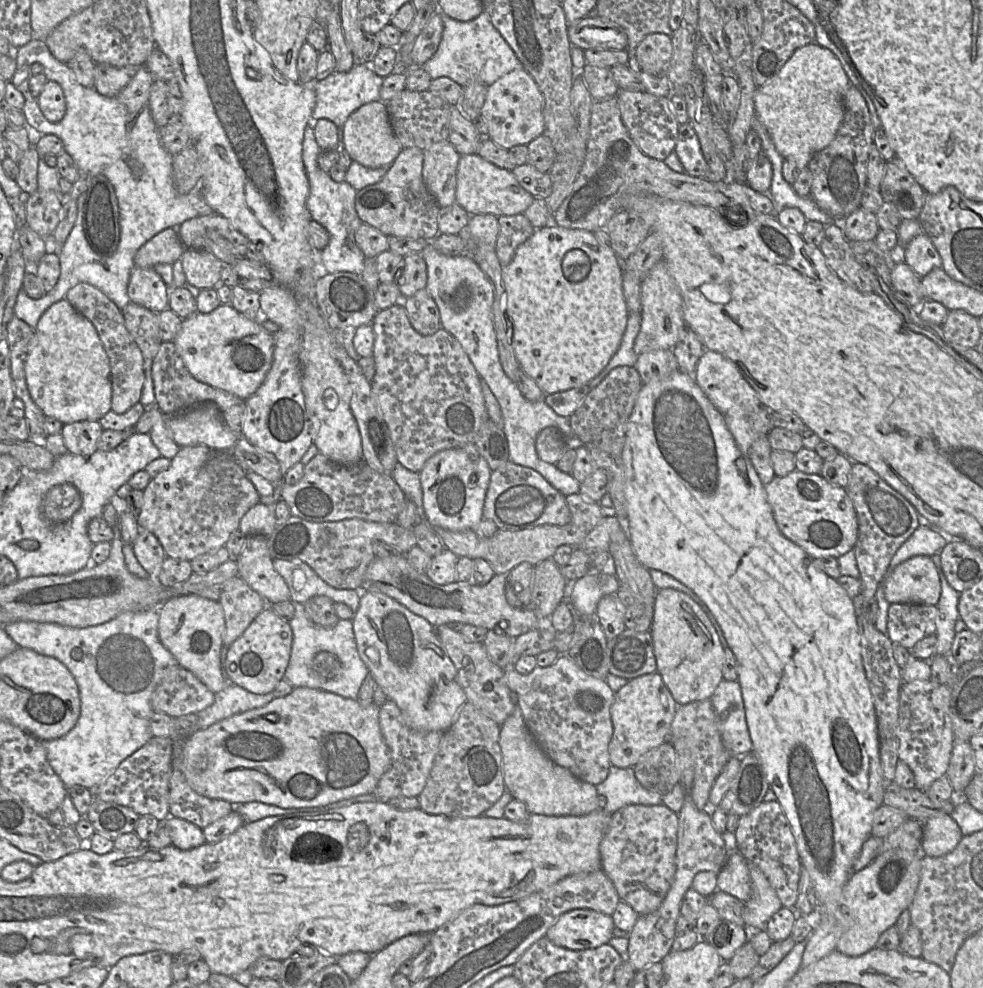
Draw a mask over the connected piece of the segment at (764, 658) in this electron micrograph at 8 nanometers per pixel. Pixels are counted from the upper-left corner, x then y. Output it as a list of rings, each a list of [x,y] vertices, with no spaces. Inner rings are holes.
[[[679,370],[673,374],[668,379],[653,381],[651,383],[645,384],[642,386],[641,390],[638,393],[634,409],[630,415],[628,424],[627,424],[627,432],[625,437],[625,445],[622,453],[623,460],[623,470],[625,475],[625,498],[626,498],[626,509],[627,509],[627,518],[618,519],[621,525],[621,529],[626,533],[628,539],[630,540],[632,549],[639,560],[639,562],[649,569],[656,569],[663,573],[666,573],[689,589],[691,589],[697,596],[701,598],[701,600],[707,605],[715,619],[719,623],[725,639],[728,643],[729,648],[732,650],[736,660],[737,660],[737,671],[738,678],[737,681],[741,686],[746,722],[750,734],[750,738],[753,744],[753,750],[757,753],[760,758],[766,779],[770,788],[773,790],[777,797],[777,801],[781,805],[784,813],[788,819],[790,824],[792,833],[794,835],[797,851],[800,857],[800,861],[802,867],[808,872],[811,880],[814,883],[816,893],[819,898],[819,914],[820,914],[820,922],[818,926],[813,930],[811,935],[806,940],[805,951],[802,956],[801,967],[809,966],[823,957],[827,956],[829,953],[836,950],[836,945],[841,937],[841,924],[839,920],[835,917],[835,913],[837,909],[840,907],[840,898],[842,895],[843,887],[848,882],[851,874],[853,873],[853,864],[859,856],[862,846],[864,842],[871,836],[873,819],[876,810],[883,804],[884,799],[884,791],[885,791],[885,781],[882,773],[882,766],[880,761],[880,746],[879,746],[879,737],[877,730],[877,719],[874,708],[874,703],[872,699],[872,694],[870,691],[870,687],[868,684],[868,680],[866,678],[865,669],[862,662],[861,656],[861,645],[860,645],[860,635],[858,632],[858,624],[857,618],[855,614],[855,609],[853,605],[853,600],[848,596],[846,591],[839,585],[836,579],[830,577],[822,570],[820,570],[816,565],[814,558],[809,556],[799,545],[792,542],[788,538],[786,538],[778,529],[777,524],[774,520],[772,508],[768,503],[765,486],[761,482],[754,466],[748,457],[743,456],[739,448],[737,447],[735,440],[727,428],[723,415],[715,408],[715,406],[709,401],[709,399],[705,396],[702,390],[698,387],[694,380],[694,376],[689,376],[680,372]]]

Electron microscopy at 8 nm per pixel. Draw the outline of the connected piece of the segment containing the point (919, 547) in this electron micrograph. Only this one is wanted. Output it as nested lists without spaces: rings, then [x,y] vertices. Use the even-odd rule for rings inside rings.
[[[921,524],[897,550],[890,562],[888,572],[911,557],[919,555],[931,557],[940,554],[943,547],[951,541],[954,541],[954,538],[944,538],[935,527]]]

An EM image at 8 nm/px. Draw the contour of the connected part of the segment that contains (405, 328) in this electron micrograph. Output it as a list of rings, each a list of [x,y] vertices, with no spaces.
[[[403,302],[377,311],[371,326],[375,335],[373,356],[376,372],[370,386],[388,427],[398,462],[408,470],[419,473],[435,453],[475,444],[488,415],[480,376],[460,342],[443,328],[433,335],[419,334],[412,327]]]

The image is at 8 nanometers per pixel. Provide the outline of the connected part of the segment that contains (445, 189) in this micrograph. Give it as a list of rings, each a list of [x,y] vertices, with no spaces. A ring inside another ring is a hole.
[[[442,140],[424,151],[423,181],[439,207],[456,203],[456,174],[461,155],[449,140]]]

